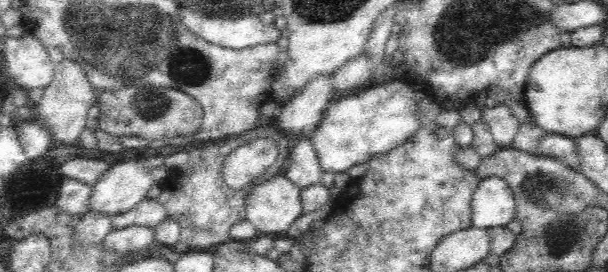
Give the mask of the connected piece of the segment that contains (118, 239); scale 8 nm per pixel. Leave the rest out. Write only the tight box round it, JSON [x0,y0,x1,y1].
[102,225,155,256]

